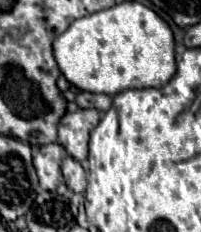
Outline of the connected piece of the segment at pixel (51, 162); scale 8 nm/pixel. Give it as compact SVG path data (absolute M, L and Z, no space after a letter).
M50 143L50 145L42 145L38 149L38 153L34 155L34 167L40 179L40 187L44 191L56 191L56 187L62 181L62 173L60 173L60 161L66 155L64 147L60 143Z

